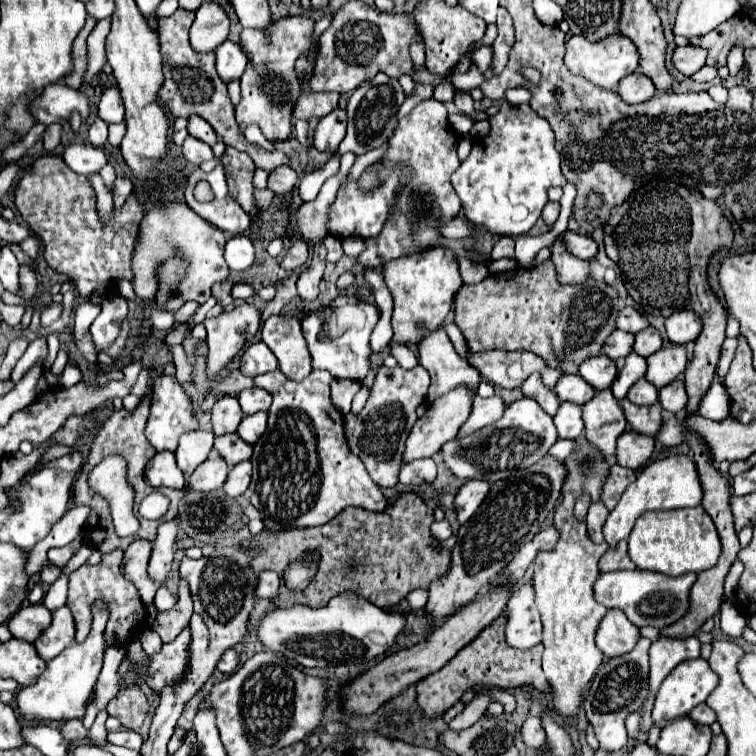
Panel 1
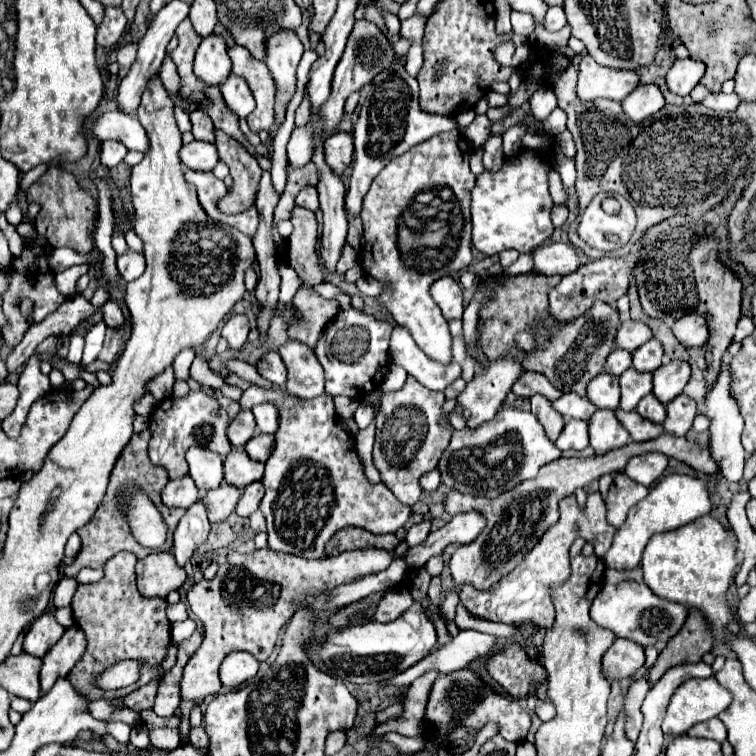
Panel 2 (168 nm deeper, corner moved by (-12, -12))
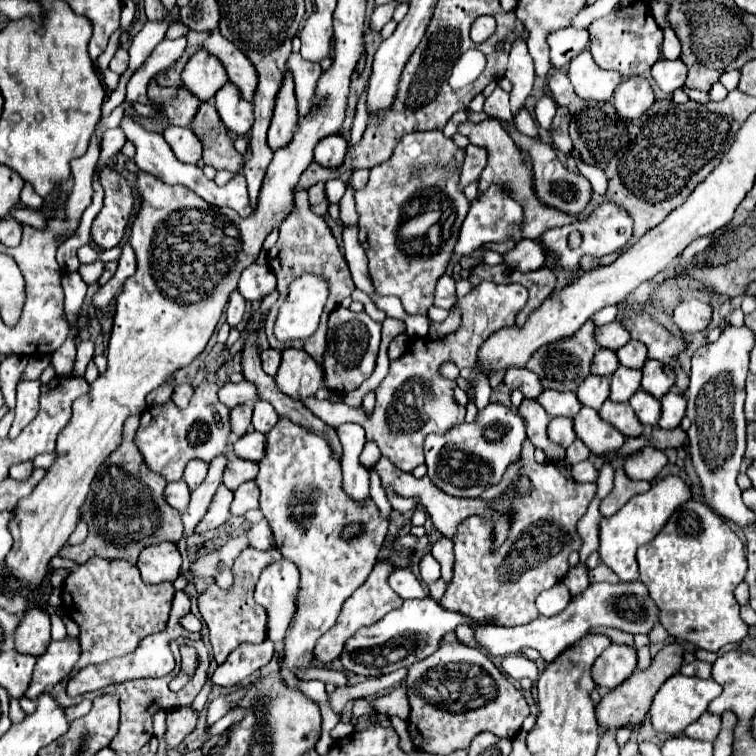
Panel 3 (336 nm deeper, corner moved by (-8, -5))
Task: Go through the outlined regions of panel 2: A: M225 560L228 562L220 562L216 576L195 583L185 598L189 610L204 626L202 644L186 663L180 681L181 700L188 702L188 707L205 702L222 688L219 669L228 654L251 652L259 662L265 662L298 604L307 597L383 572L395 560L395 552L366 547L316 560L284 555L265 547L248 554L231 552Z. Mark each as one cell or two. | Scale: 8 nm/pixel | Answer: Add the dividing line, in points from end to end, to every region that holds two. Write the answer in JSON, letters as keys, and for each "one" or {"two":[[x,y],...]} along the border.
{"A":"one"}

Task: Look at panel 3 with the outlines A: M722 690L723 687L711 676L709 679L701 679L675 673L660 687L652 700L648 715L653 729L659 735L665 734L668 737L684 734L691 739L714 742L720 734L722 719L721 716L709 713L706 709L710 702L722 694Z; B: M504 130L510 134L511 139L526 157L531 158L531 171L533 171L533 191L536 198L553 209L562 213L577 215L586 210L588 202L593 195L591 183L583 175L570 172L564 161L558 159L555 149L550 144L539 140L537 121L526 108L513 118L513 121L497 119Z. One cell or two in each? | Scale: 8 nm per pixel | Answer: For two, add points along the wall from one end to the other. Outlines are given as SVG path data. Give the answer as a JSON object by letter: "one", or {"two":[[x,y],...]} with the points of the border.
{"A":{"two":[[706,711],[694,720],[683,731],[684,733]]},"B":{"two":[[513,121],[517,130],[527,136],[538,139]]}}

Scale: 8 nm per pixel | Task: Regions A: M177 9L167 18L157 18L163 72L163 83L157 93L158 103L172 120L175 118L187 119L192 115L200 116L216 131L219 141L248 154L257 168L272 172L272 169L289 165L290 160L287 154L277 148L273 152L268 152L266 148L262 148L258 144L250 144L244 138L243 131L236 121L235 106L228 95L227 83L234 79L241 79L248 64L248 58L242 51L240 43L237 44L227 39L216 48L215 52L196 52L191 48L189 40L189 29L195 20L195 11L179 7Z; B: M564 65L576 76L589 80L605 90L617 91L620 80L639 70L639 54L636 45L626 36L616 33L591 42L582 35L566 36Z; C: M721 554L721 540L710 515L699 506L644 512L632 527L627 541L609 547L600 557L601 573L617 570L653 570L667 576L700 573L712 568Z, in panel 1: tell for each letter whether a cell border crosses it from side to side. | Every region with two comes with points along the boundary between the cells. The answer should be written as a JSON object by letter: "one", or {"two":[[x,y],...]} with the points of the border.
{"A":{"two":[[215,52],[215,70],[226,83]]},"B":"one","C":{"two":[[627,541],[627,554],[637,568]]}}

